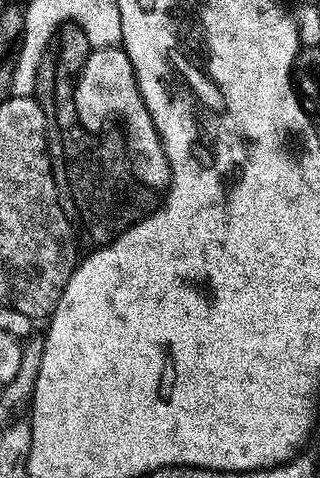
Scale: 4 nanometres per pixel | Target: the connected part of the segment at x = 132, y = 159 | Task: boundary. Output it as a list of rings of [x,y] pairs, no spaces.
[[[121,47],[91,49],[80,66],[80,72],[78,86],[72,93],[78,124],[88,131],[94,131],[105,117],[110,121],[119,121],[126,136],[124,146],[128,166],[135,180],[151,191],[165,190],[170,184],[170,160],[156,131],[156,123],[152,123],[152,115],[148,115],[148,107],[140,95],[138,80],[126,50]]]

